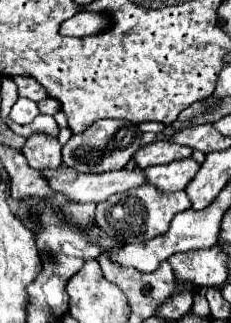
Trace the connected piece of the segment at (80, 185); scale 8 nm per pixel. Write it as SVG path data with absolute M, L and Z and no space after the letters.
M63 165L59 171L41 171L51 189L67 195L75 203L99 203L115 193L125 193L147 185L143 169L121 169L103 175L83 175Z

